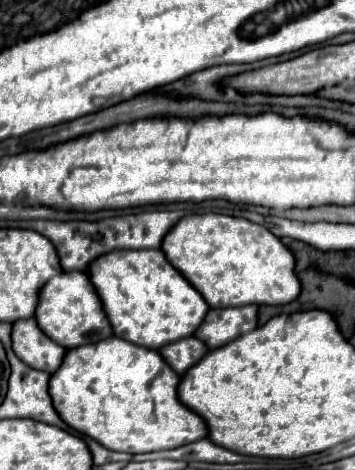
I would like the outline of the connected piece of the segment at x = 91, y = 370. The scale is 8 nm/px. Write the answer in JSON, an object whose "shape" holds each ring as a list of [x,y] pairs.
{"shape":[[[113,336],[97,344],[69,348],[61,366],[49,378],[49,396],[53,400],[53,408],[69,428],[97,440],[107,450],[139,454],[179,448],[207,436],[205,422],[179,402],[177,384],[179,374],[167,366],[157,350],[141,348]]]}

